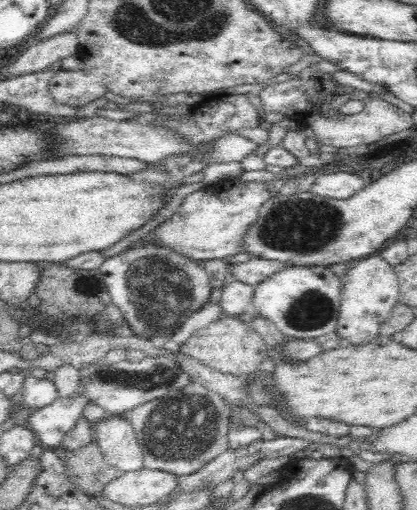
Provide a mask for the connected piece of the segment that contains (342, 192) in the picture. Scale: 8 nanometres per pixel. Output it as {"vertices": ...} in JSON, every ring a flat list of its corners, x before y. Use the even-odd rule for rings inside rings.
{"vertices":[[348,171,316,175,309,191,324,198,347,199,365,187,362,178]]}

